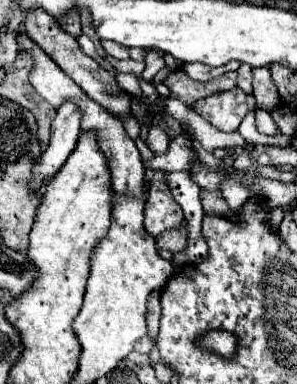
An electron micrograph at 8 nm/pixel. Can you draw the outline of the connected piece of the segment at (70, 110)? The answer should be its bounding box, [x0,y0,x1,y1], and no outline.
[28,102,80,192]

